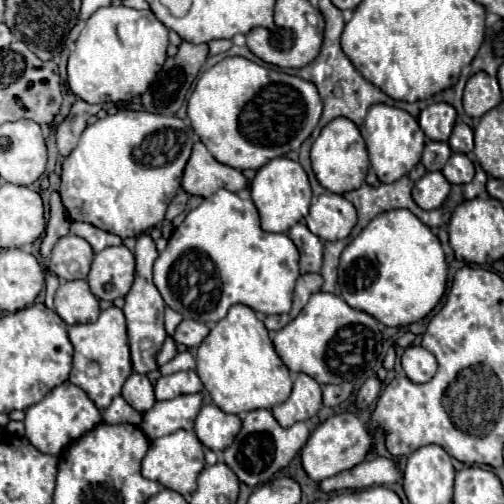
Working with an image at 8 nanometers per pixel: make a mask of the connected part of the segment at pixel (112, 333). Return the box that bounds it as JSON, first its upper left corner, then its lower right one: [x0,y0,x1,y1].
[68,305,132,409]

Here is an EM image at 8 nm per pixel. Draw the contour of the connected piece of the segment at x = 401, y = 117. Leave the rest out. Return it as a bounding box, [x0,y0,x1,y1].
[362,103,426,183]

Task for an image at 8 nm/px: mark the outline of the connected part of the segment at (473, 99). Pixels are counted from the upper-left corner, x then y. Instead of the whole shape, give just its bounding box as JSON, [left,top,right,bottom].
[464,71,502,119]

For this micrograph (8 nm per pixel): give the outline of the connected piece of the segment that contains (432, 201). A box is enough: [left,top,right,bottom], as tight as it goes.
[412,171,450,209]

